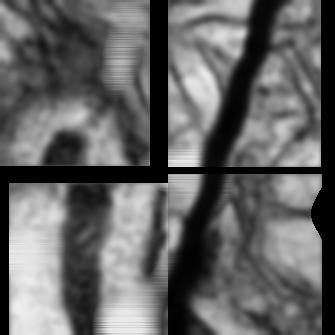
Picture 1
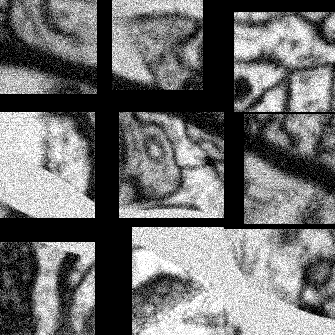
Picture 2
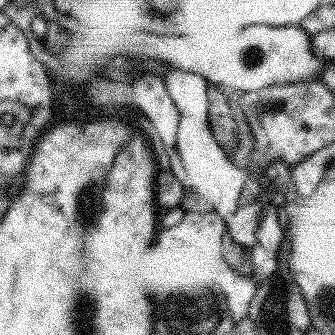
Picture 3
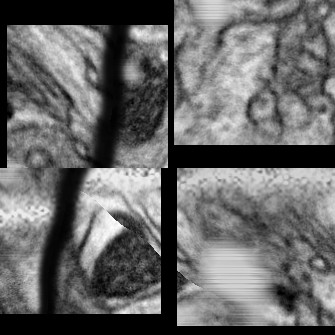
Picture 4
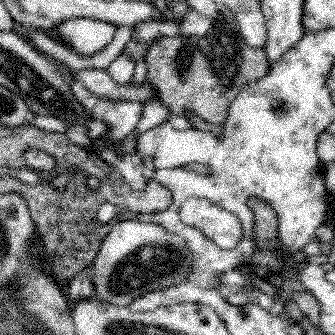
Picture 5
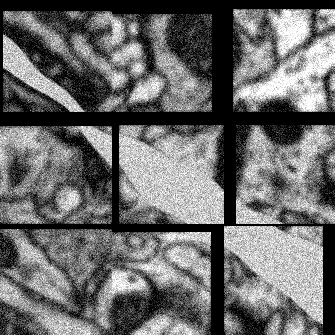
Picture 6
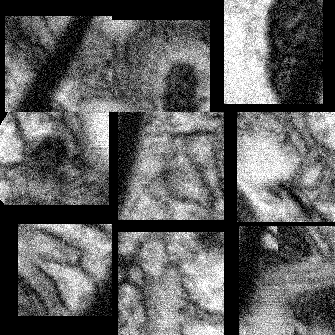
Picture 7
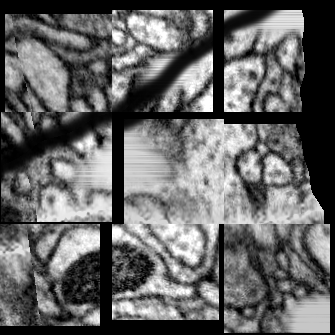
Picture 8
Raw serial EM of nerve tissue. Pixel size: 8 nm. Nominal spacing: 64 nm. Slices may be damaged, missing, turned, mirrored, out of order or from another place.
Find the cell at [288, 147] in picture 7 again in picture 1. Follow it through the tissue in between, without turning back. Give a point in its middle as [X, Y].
[256, 305]

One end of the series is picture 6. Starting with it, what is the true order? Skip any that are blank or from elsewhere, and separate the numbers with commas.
6, 5, 8, 4, 2, 7, 1, 3

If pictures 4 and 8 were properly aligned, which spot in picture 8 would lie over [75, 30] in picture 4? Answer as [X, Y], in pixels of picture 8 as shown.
[59, 54]

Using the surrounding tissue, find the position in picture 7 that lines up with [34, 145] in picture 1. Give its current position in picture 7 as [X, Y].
[152, 73]

